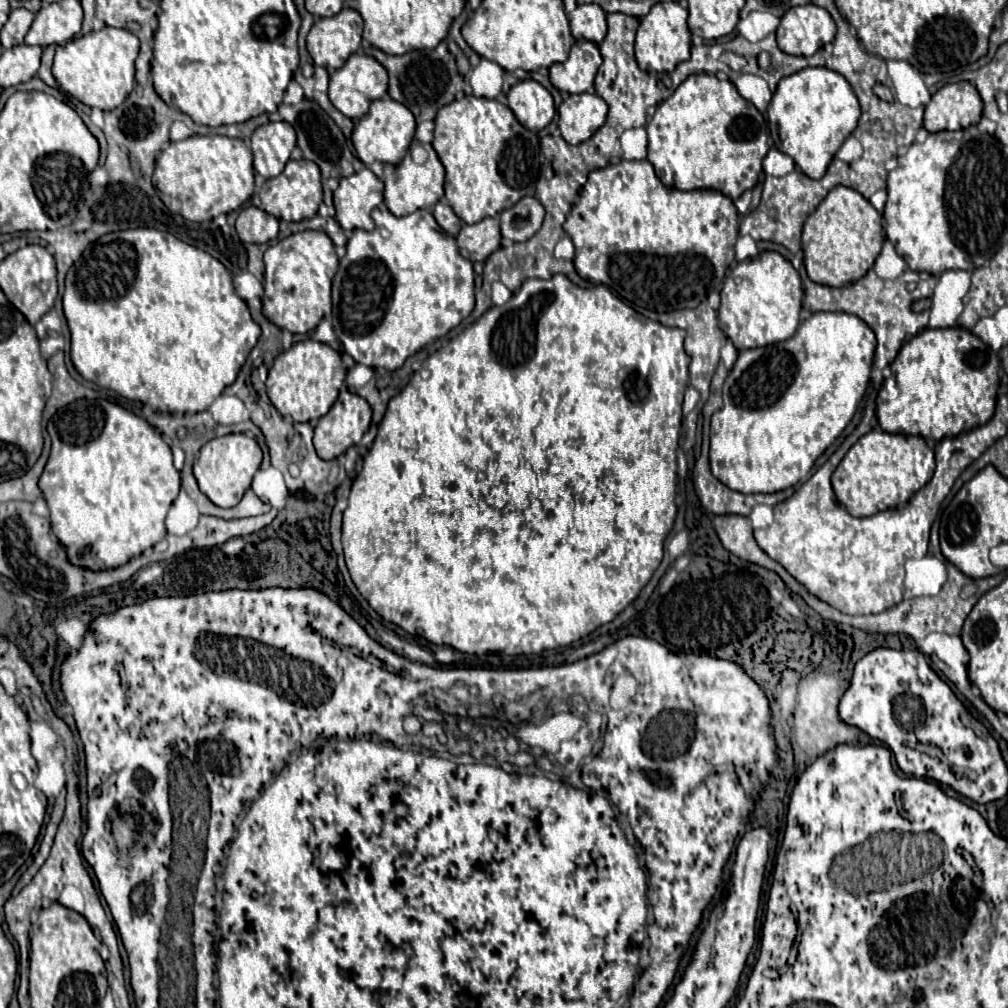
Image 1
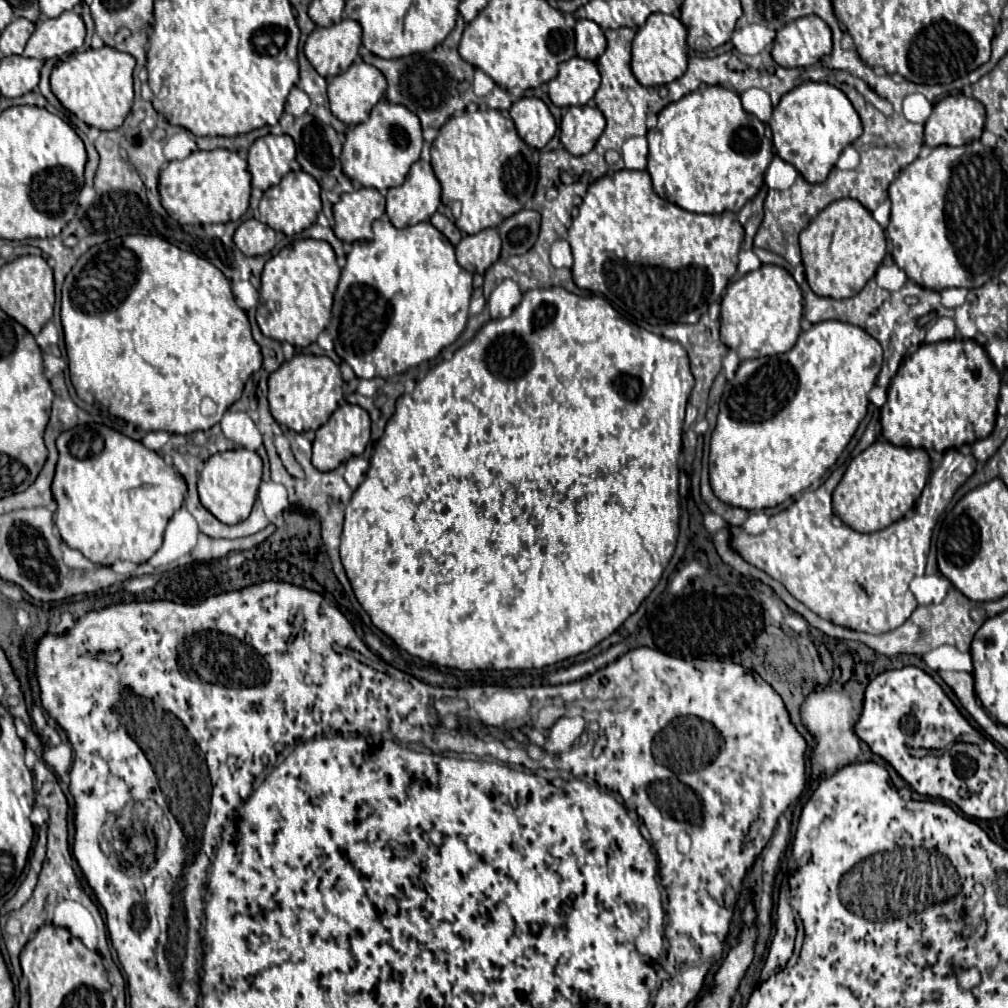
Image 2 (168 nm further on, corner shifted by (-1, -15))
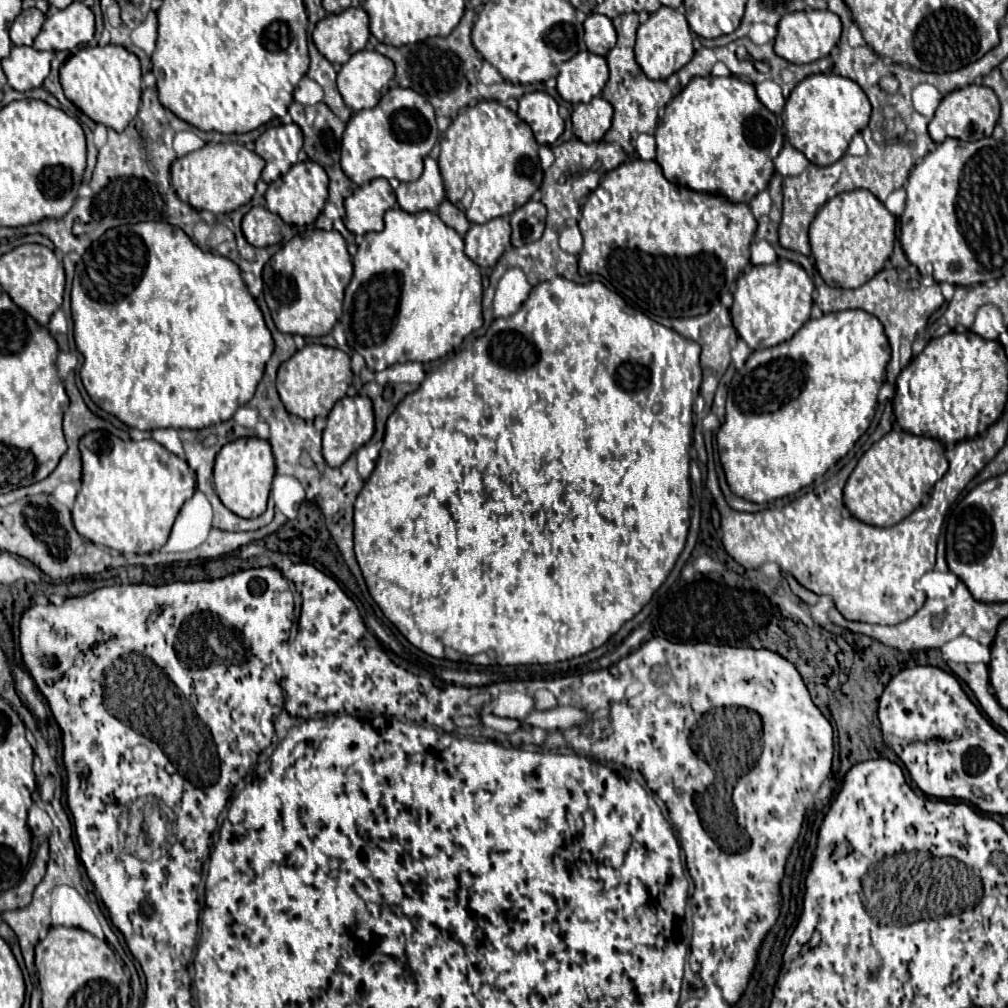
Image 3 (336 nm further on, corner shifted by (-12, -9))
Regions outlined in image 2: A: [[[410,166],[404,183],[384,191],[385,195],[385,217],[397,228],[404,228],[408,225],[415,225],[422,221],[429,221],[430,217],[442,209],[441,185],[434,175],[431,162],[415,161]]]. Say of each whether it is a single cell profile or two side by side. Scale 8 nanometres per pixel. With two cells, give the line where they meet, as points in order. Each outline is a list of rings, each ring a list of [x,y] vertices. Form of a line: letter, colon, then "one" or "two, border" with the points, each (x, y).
A: one

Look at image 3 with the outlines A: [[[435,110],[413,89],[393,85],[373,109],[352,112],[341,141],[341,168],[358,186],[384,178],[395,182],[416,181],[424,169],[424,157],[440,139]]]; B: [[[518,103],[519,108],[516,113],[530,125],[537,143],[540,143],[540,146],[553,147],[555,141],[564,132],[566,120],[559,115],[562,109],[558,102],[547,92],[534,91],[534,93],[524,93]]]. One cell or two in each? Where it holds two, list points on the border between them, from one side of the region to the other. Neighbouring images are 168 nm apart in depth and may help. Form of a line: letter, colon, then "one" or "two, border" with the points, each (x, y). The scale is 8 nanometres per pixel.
A: one
B: one

